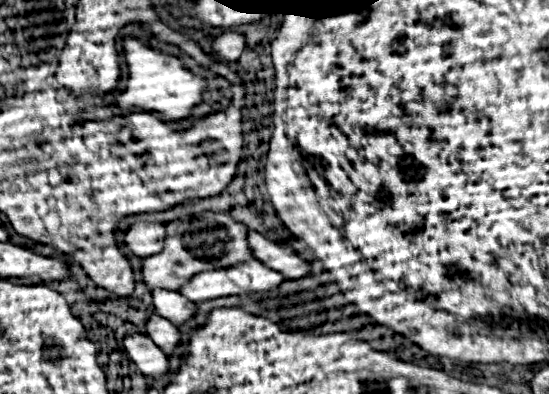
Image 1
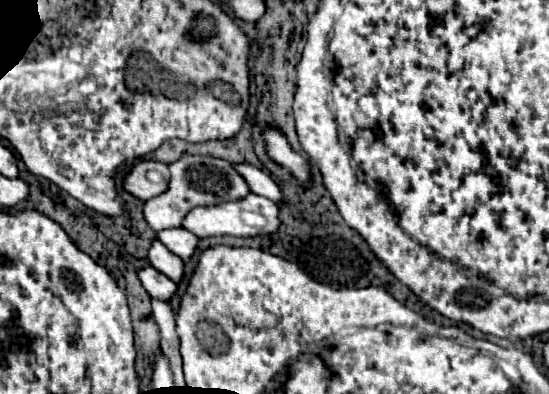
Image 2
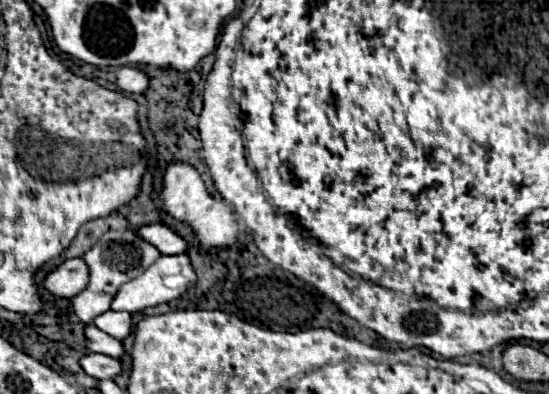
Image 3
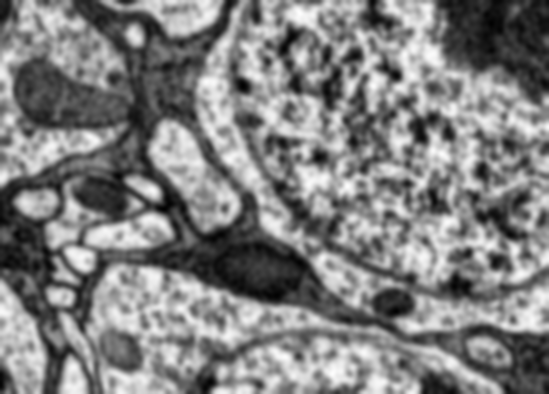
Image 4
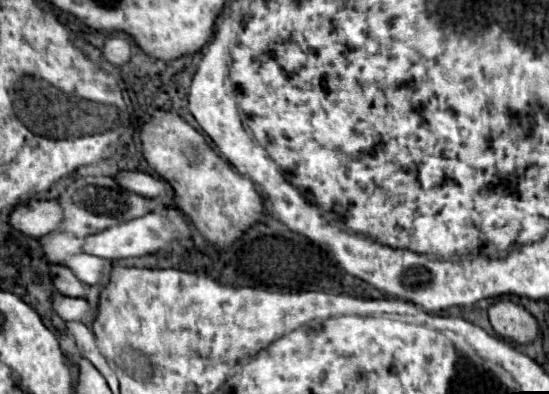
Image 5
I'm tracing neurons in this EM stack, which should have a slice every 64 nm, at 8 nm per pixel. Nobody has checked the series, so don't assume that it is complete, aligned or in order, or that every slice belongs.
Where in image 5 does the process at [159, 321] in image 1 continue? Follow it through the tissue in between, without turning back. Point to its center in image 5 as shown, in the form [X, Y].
[65, 282]

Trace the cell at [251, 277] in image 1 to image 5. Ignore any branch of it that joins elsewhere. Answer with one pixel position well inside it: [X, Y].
[145, 234]

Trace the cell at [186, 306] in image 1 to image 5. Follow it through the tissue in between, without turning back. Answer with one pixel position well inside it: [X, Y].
[83, 266]

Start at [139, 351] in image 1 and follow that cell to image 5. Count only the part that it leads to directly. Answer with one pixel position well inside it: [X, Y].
[68, 309]

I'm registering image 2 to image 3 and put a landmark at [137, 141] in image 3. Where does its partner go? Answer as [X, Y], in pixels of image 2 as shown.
[232, 80]

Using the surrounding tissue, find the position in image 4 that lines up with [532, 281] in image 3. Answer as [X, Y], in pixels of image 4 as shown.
[518, 273]

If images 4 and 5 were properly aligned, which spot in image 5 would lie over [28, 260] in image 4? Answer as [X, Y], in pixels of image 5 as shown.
[41, 276]

